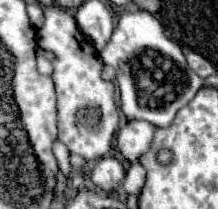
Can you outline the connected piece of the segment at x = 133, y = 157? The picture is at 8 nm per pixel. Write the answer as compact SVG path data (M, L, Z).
M126 123L118 133L116 147L124 159L128 159L130 163L138 163L140 157L152 149L152 137L154 127L150 127L150 123Z

